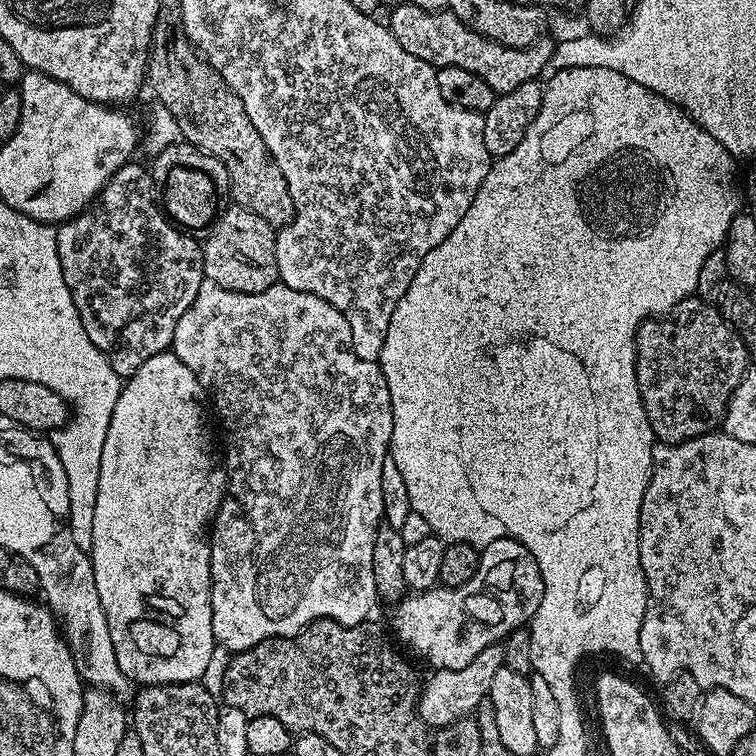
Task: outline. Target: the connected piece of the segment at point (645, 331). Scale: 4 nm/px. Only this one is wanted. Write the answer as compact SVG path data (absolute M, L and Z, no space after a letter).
M689 298L678 302L678 306L674 306L663 316L644 321L636 332L636 385L638 386L638 394L644 403L646 418L652 427L652 435L660 444L681 444L690 438L698 438L699 436L705 436L708 432L717 431L723 425L724 411L728 408L728 403L738 386L738 382L742 382L742 378L745 372L749 371L749 368L746 346L742 342L742 338L732 329L732 325L725 320L719 307L715 303L706 300Z

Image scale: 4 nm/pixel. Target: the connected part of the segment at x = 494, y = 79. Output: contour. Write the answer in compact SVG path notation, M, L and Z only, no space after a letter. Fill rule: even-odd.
M410 2L400 4L386 20L388 29L398 38L402 50L414 54L414 58L422 58L422 62L433 68L446 66L462 66L462 70L470 70L470 74L478 74L486 86L496 93L509 92L522 82L540 80L552 63L552 55L556 44L551 39L541 38L525 48L502 46L466 26L451 10L431 12L422 10L422 6L414 6Z

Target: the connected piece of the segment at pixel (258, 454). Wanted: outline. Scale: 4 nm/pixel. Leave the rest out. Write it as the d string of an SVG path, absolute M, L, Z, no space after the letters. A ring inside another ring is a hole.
M205 280L204 284L198 290L194 302L190 302L190 310L178 318L178 326L174 326L174 338L172 339L171 351L175 352L190 370L198 378L198 382L204 388L205 393L210 397L210 404L216 407L216 416L220 419L220 424L224 427L224 444L228 449L223 449L222 460L228 469L228 494L220 504L220 509L216 512L216 518L210 528L210 570L212 571L212 625L214 626L214 638L217 645L226 647L232 654L245 652L247 648L252 648L258 642L269 640L275 636L292 636L295 632L301 630L308 624L313 624L315 620L333 620L339 624L362 624L369 619L372 607L378 604L376 595L376 583L374 582L374 534L379 530L384 518L384 507L382 506L382 466L385 460L390 456L390 445L392 443L392 403L390 402L390 390L386 386L386 378L382 374L379 363L375 360L358 358L351 350L352 335L350 326L346 318L330 302L318 298L314 294L306 294L302 290L294 290L290 286L282 283L276 283L270 286L270 290L262 290L258 294L242 294L234 290L226 290L214 282Z

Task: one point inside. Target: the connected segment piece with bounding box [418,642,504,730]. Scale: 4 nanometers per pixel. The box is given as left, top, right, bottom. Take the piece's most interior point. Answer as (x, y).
(449, 694)

